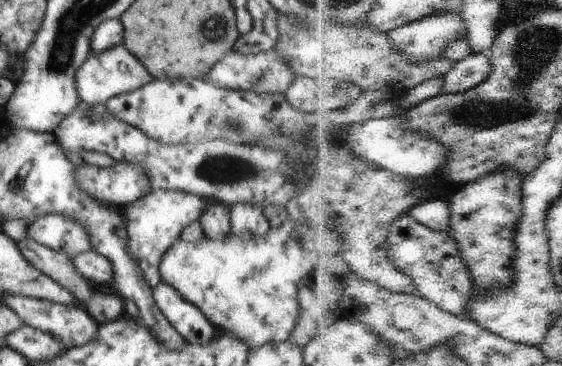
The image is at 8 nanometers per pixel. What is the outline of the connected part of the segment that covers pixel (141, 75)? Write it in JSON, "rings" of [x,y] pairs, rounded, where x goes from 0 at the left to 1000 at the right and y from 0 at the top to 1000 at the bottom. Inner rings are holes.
{"rings":[[[217,117],[203,131],[194,131],[181,148],[160,139],[157,164],[135,191],[135,251],[139,251],[142,273],[157,287],[187,287],[198,268],[249,246],[260,230],[267,230],[270,219],[274,213],[267,197],[235,153],[235,145]]]}

